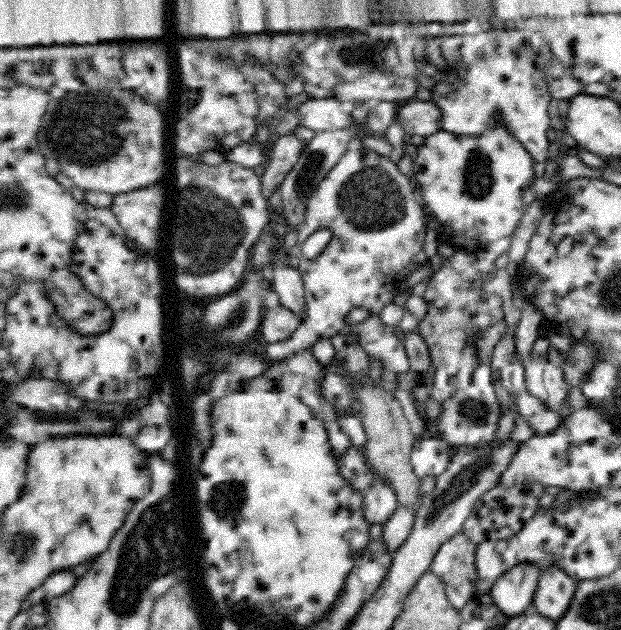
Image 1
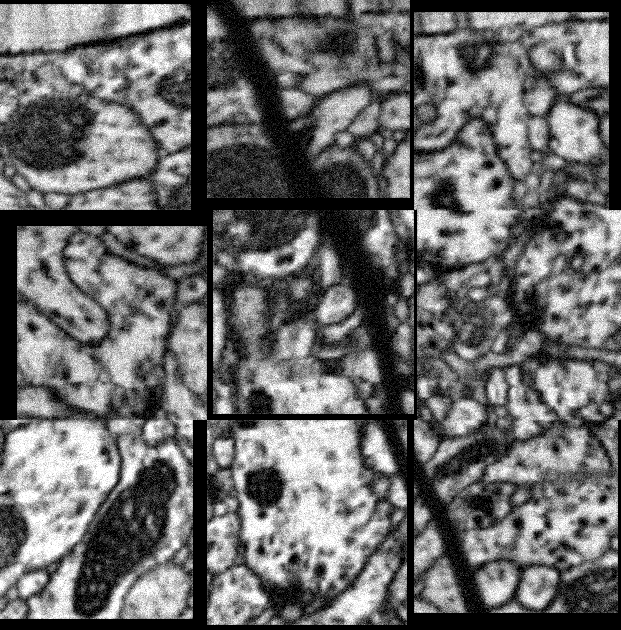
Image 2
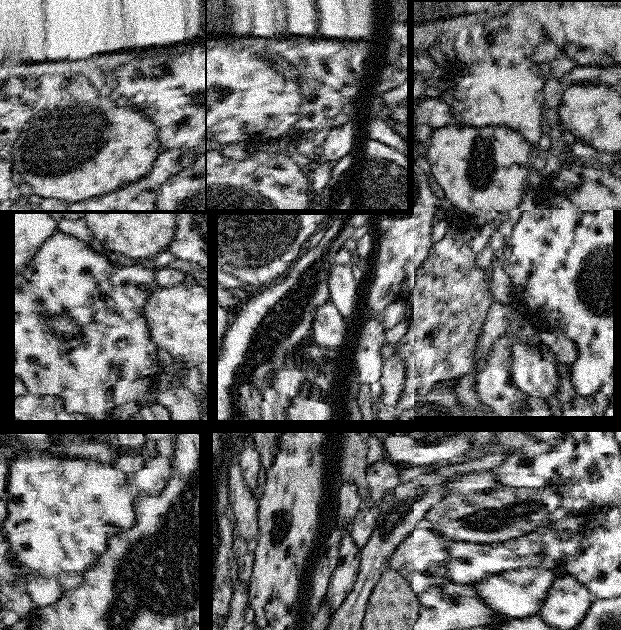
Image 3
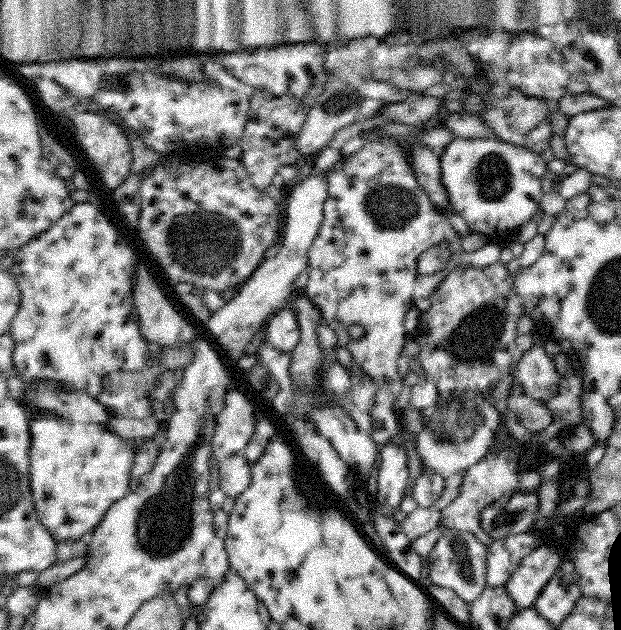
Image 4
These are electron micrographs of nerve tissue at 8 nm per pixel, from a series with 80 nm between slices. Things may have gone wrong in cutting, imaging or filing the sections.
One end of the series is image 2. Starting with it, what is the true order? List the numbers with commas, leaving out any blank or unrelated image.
2, 1, 3, 4

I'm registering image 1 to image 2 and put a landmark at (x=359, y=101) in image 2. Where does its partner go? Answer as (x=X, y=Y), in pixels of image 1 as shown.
(x=372, y=109)

